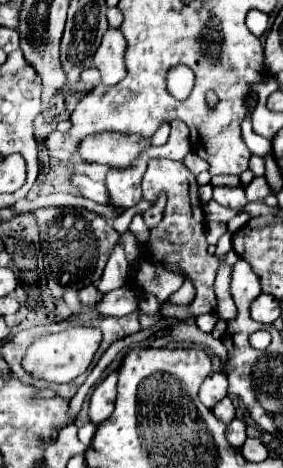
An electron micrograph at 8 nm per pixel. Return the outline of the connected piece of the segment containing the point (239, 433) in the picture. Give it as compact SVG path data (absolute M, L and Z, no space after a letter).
M238 418L232 420L232 422L226 426L226 438L228 438L230 446L240 448L240 446L244 444L244 440L246 440L246 426L244 426L244 422L238 420Z

